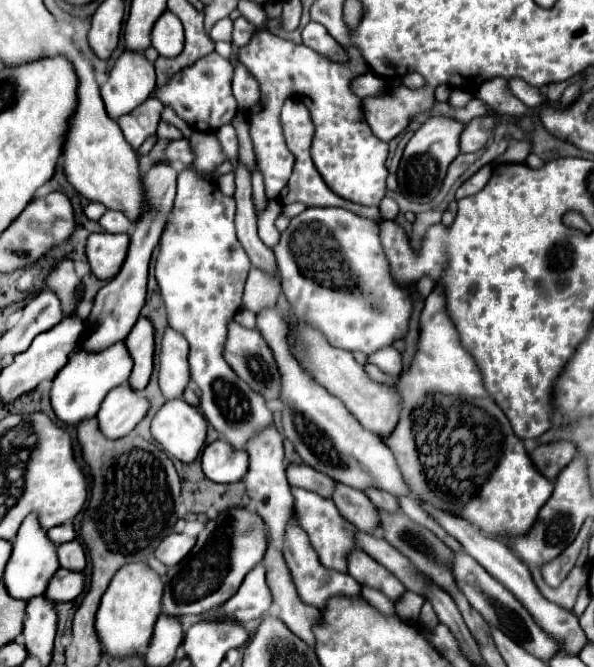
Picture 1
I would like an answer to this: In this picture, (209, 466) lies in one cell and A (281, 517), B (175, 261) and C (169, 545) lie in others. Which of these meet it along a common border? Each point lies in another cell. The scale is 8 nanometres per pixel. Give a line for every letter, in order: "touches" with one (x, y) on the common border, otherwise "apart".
A: touches (247, 462)
B: touches (230, 446)
C: apart

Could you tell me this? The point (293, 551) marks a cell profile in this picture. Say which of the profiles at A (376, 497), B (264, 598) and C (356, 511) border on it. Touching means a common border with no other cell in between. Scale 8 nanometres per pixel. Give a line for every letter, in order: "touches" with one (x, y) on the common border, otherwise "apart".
A: apart
B: apart
C: apart

